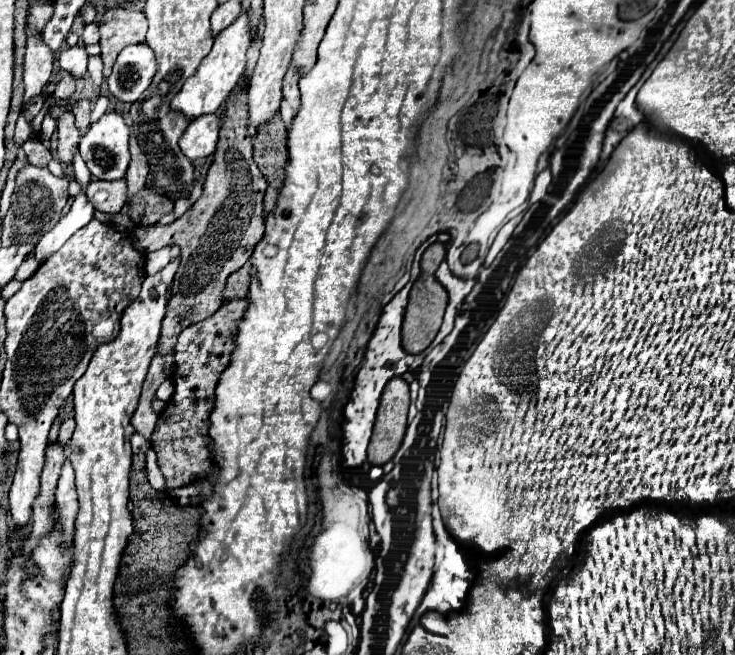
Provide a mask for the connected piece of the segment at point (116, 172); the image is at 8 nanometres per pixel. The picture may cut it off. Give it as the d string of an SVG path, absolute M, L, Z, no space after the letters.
M107 111L103 117L99 117L99 121L91 123L87 133L79 141L79 153L95 179L105 179L105 181L123 179L131 159L129 157L129 127L123 115L117 111Z

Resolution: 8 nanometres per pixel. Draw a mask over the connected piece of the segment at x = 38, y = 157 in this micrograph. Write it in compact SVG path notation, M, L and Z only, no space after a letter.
M29 137L29 141L23 145L23 151L25 151L29 163L35 167L47 167L49 161L53 159L51 151L45 149L45 145L37 137Z

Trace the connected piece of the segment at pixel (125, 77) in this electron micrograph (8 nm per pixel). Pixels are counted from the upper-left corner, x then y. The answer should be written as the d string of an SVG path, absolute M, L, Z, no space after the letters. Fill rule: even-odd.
M137 43L125 47L107 79L109 91L127 103L133 103L141 97L141 93L149 87L155 75L157 63L151 47L147 43Z

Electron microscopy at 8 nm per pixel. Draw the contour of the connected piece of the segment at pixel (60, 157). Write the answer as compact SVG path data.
M65 111L57 119L57 161L71 165L75 151L77 151L77 141L79 141L79 131L73 123L73 113Z

